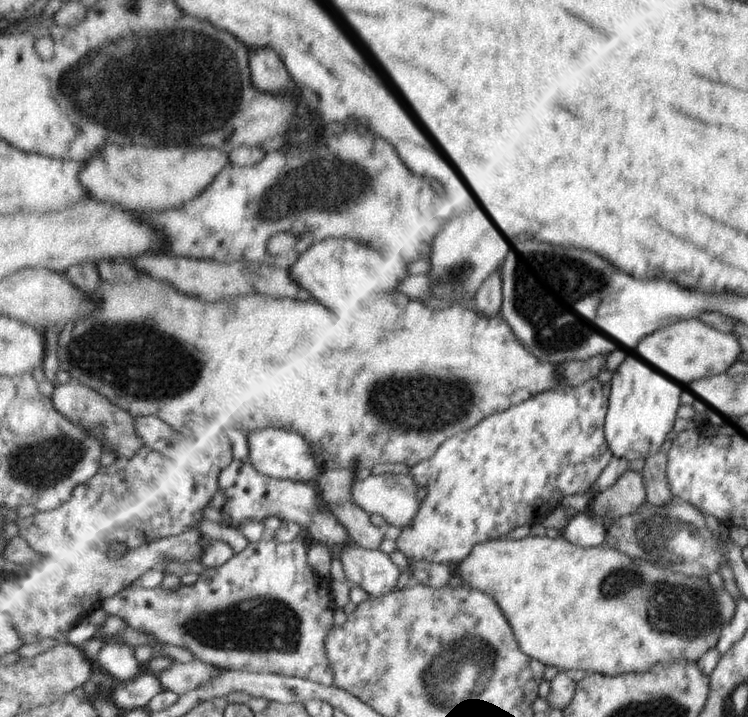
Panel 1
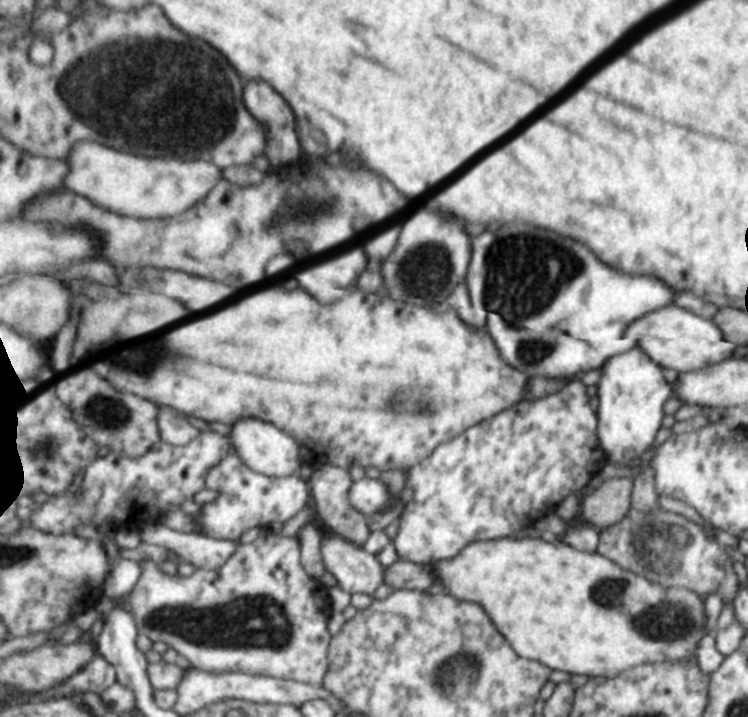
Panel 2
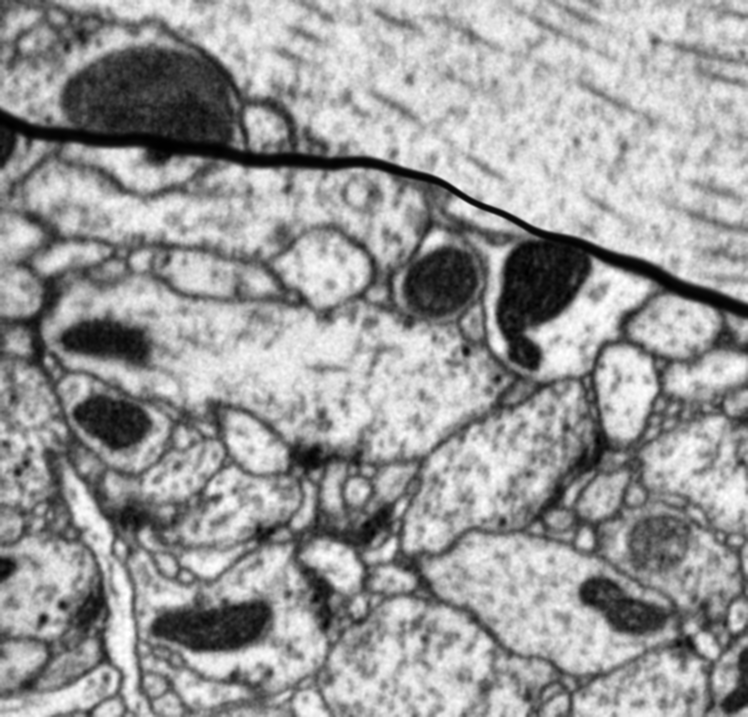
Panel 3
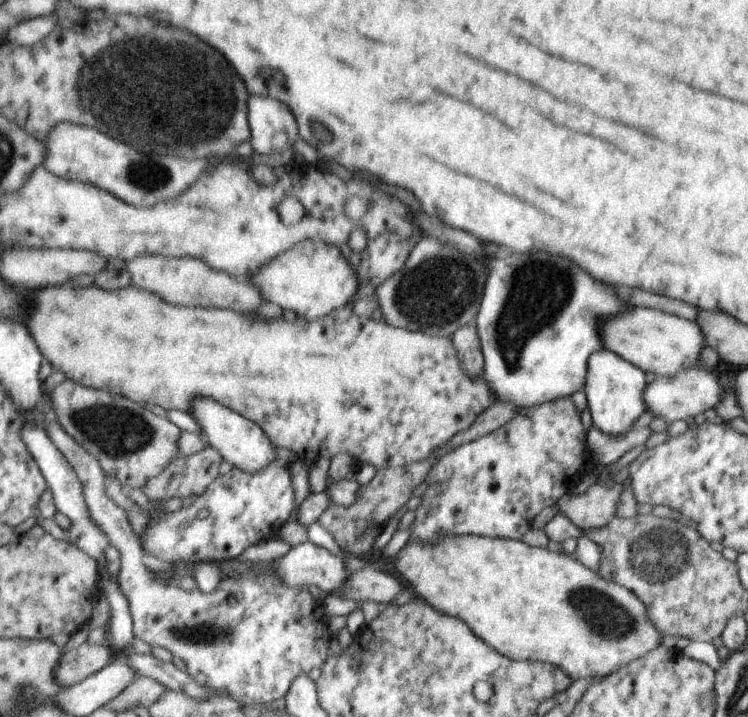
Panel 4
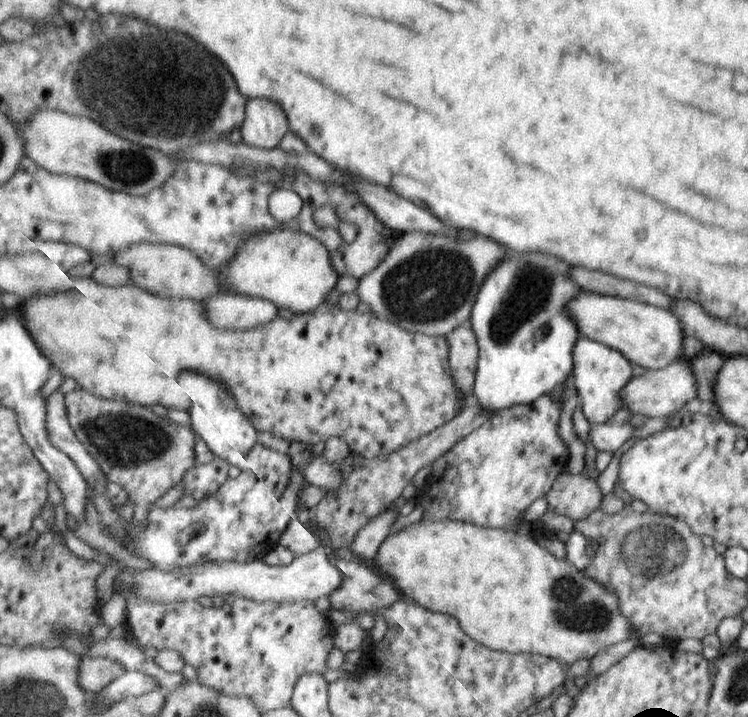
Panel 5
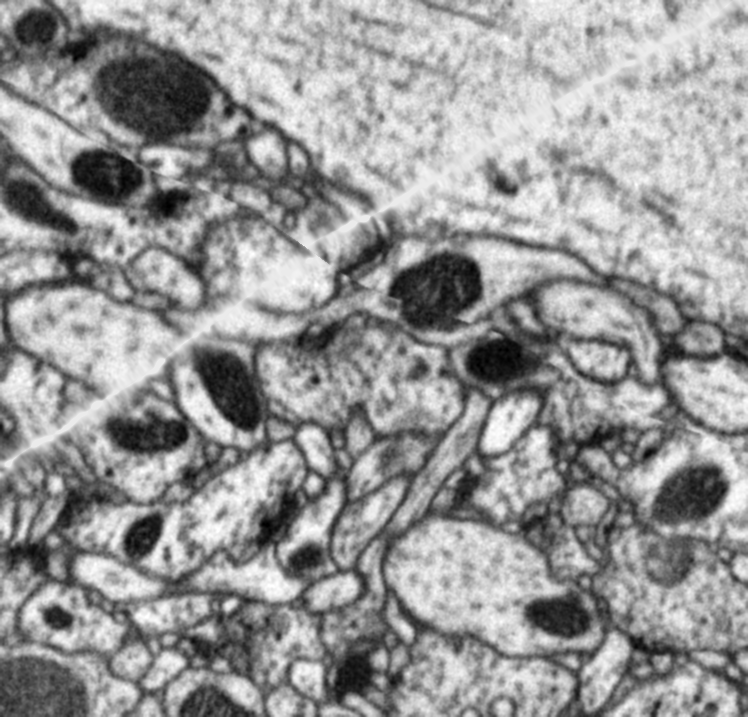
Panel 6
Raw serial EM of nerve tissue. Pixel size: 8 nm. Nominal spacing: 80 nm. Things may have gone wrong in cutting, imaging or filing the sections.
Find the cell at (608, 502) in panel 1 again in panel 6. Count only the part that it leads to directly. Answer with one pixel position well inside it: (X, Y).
(583, 507)

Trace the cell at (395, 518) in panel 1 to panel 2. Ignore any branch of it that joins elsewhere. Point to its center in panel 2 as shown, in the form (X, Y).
(371, 496)

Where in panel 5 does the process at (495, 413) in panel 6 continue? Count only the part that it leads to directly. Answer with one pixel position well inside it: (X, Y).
(527, 343)

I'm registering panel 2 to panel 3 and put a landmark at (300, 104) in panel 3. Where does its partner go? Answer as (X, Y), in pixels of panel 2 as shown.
(303, 99)

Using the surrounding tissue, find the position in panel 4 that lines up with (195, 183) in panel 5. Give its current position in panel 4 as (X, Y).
(203, 190)

